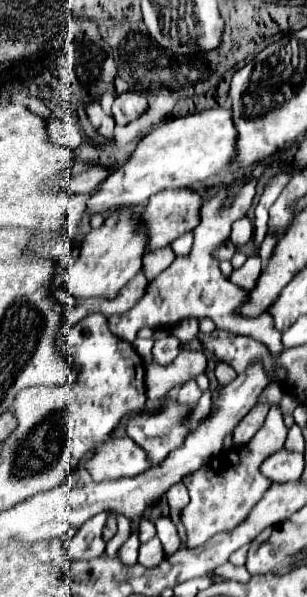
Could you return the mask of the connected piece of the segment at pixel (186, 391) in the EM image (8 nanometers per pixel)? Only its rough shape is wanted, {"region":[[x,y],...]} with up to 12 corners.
{"region":[[195,380],[179,388],[177,400],[181,404],[195,404],[201,398],[201,390]]}

